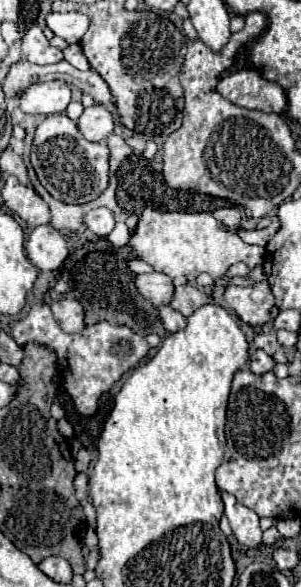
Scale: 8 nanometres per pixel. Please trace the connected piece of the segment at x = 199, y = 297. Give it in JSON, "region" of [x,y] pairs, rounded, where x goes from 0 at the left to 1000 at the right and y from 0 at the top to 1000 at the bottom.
{"region":[[[615,484],[615,487],[581,491],[581,504],[575,504],[561,521],[595,528],[608,538],[635,538],[674,518],[721,518],[721,511],[701,508],[688,497],[661,494],[654,487]]]}

